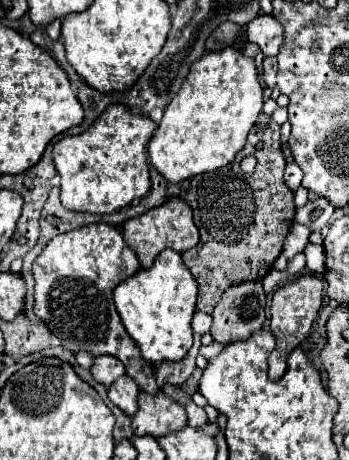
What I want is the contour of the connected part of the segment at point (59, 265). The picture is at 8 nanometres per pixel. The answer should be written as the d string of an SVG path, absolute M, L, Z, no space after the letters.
M90 224L64 232L46 244L32 266L36 278L34 314L44 320L66 350L116 356L126 366L126 374L132 376L144 392L156 396L160 388L154 368L142 360L138 348L134 348L134 342L126 336L112 300L112 288L138 270L136 252L124 242L118 228L110 224Z

